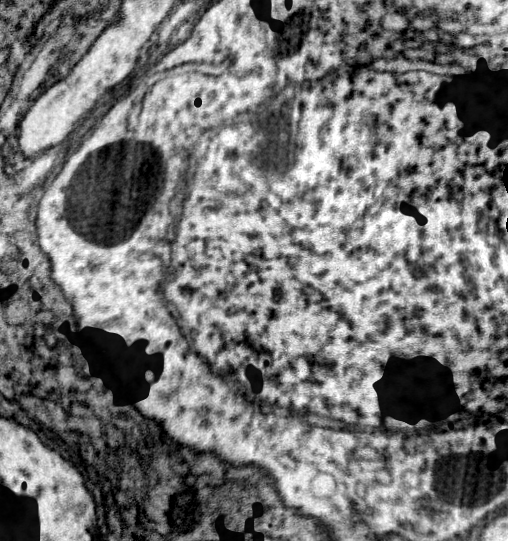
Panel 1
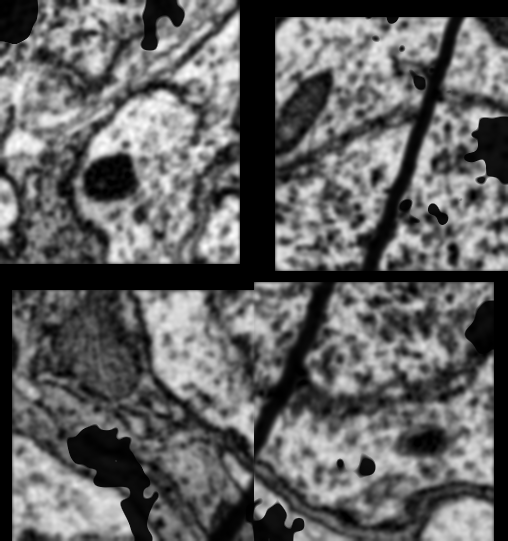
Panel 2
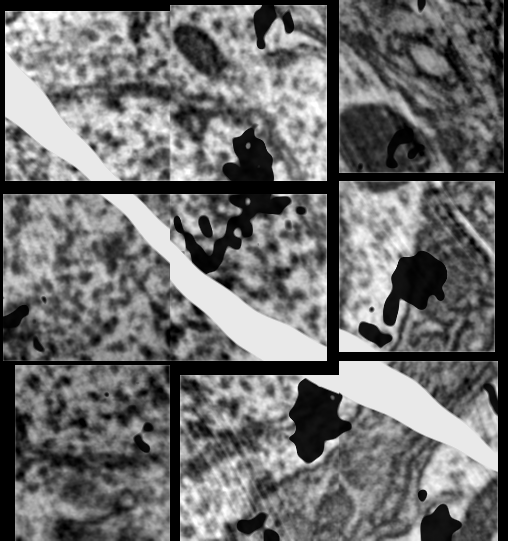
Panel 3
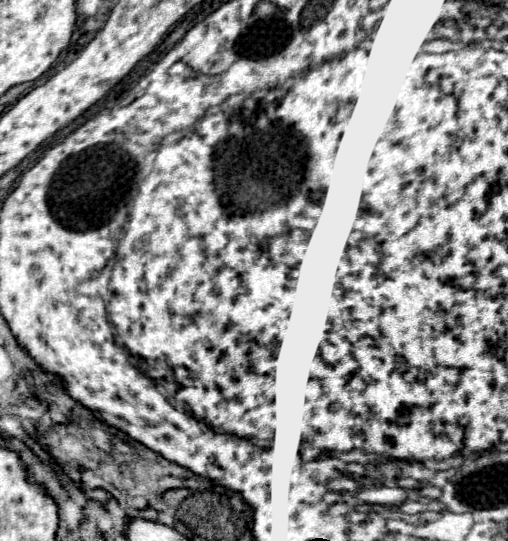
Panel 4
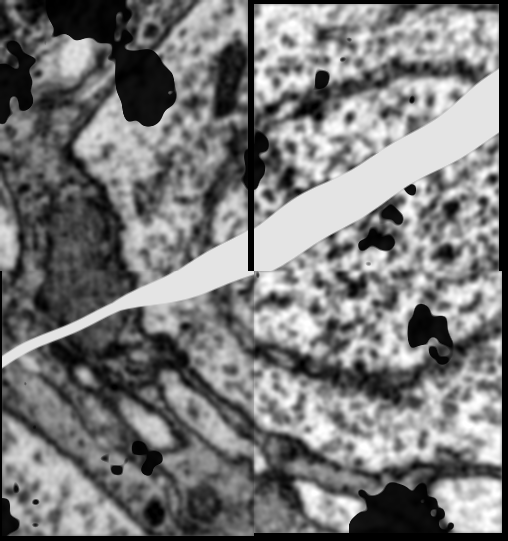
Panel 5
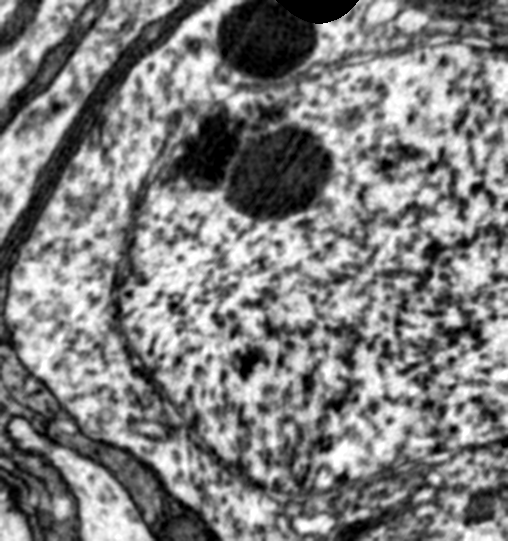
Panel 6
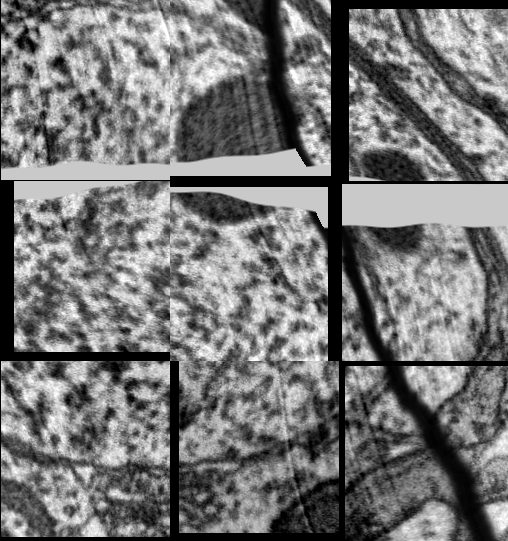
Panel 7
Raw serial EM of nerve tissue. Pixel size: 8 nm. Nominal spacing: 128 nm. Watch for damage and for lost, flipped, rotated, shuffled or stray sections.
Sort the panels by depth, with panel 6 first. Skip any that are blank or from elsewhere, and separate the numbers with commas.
6, 7, 4, 1, 3, 2, 5

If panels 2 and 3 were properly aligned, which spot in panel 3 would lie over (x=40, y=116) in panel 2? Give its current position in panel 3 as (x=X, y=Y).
(x=442, y=77)

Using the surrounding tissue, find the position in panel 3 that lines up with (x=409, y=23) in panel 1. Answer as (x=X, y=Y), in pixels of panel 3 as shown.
(x=82, y=37)

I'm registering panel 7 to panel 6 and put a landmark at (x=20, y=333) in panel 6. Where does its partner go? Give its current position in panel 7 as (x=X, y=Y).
(x=476, y=347)

